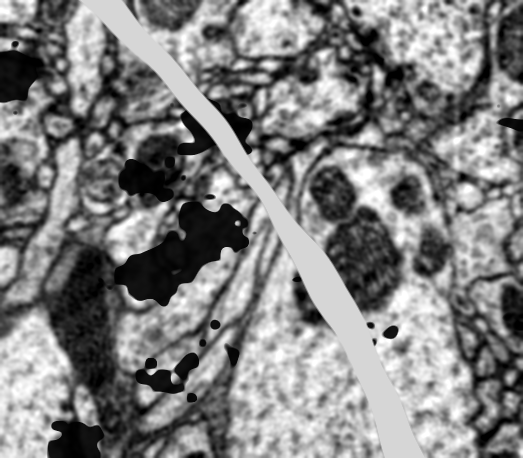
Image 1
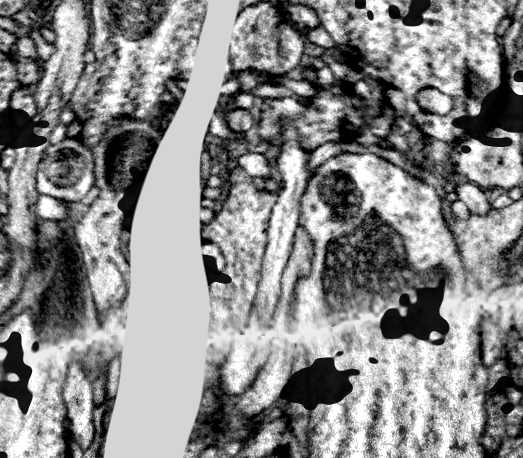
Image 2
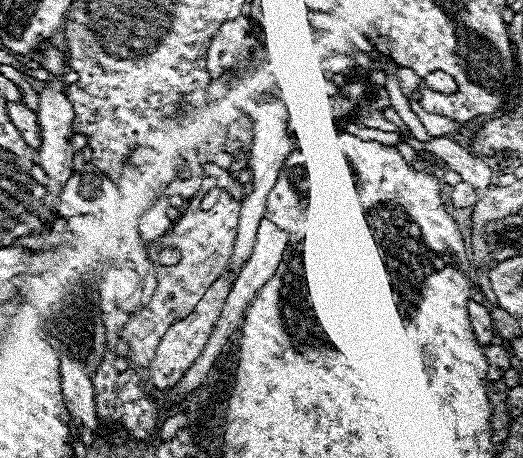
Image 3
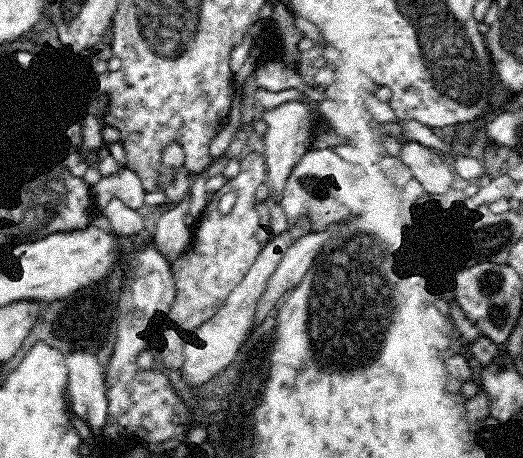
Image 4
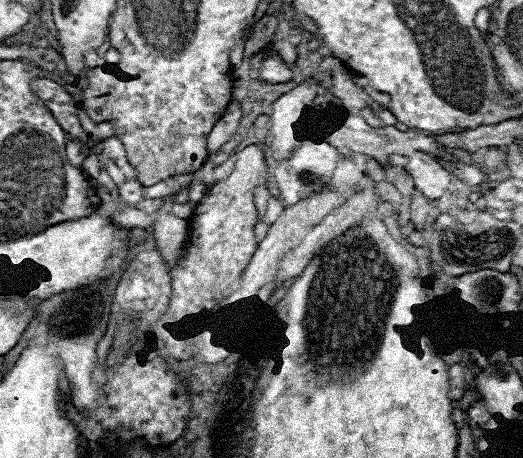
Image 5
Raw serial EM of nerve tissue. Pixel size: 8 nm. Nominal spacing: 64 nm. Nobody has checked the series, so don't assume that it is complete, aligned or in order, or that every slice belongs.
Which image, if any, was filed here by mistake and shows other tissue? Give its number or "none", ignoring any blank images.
none

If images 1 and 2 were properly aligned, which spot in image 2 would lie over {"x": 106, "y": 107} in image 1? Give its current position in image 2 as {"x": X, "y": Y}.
{"x": 81, "y": 96}

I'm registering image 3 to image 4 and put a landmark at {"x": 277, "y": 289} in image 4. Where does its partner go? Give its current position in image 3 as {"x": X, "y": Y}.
{"x": 251, "y": 286}

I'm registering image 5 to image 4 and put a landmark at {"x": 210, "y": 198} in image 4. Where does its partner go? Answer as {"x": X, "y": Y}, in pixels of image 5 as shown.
{"x": 208, "y": 191}

